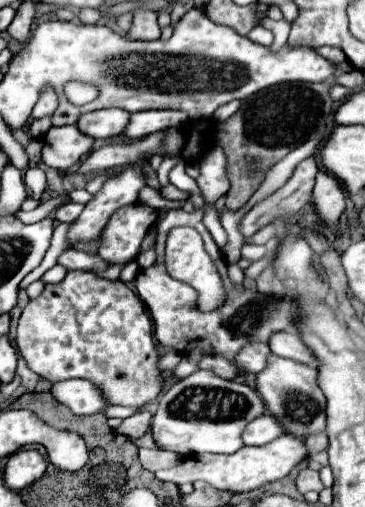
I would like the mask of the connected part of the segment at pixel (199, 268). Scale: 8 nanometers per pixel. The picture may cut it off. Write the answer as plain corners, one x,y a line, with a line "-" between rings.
177,227
177,229
173,229
169,233
167,247
165,247
165,265
167,265
167,273
173,279
189,283
191,287
197,289
197,293
199,293
199,309
201,311
217,309
225,301
225,291
223,291
221,277
219,277
213,261
209,259
207,251
203,249
201,235
193,227

